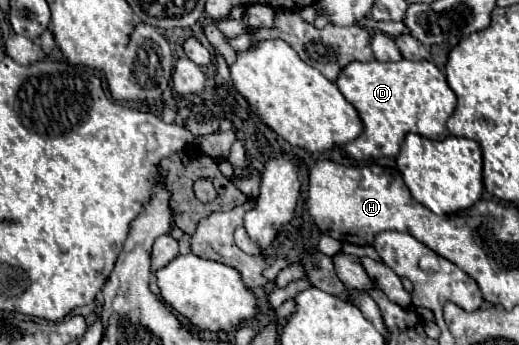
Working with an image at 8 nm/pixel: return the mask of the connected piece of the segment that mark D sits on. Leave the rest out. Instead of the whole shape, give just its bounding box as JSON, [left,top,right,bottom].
[337,61,457,161]

